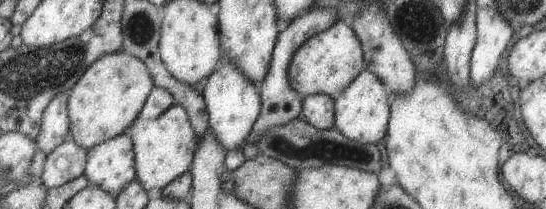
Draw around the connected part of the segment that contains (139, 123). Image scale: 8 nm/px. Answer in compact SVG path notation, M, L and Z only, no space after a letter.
M152 86L144 101L142 110L127 126L123 133L132 141L132 152L134 153L135 179L146 192L151 189L161 189L171 180L189 170L193 154L197 145L196 136L192 132L192 126L188 122L186 111L178 103L174 102L173 96L159 86Z

